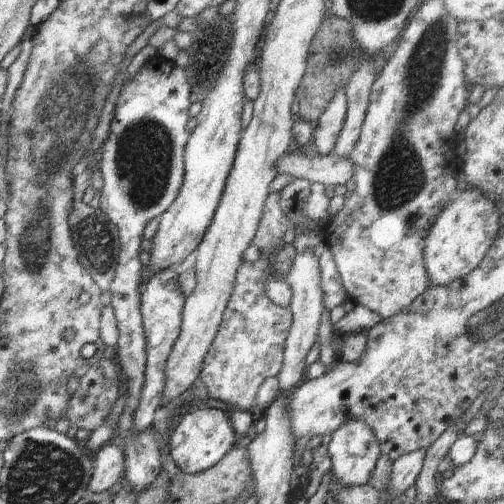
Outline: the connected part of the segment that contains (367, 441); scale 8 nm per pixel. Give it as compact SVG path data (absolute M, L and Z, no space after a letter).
M360 419L347 420L338 430L335 430L332 433L327 451L331 458L333 478L340 487L368 484L378 457L381 455L379 442L376 440L375 434L367 423Z

